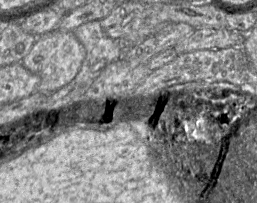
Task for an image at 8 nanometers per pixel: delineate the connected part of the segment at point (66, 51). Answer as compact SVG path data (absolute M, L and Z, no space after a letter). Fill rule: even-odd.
M55 29L49 33L37 36L30 52L23 58L23 65L40 77L38 91L52 94L74 80L85 59L85 48L74 35L73 31Z

